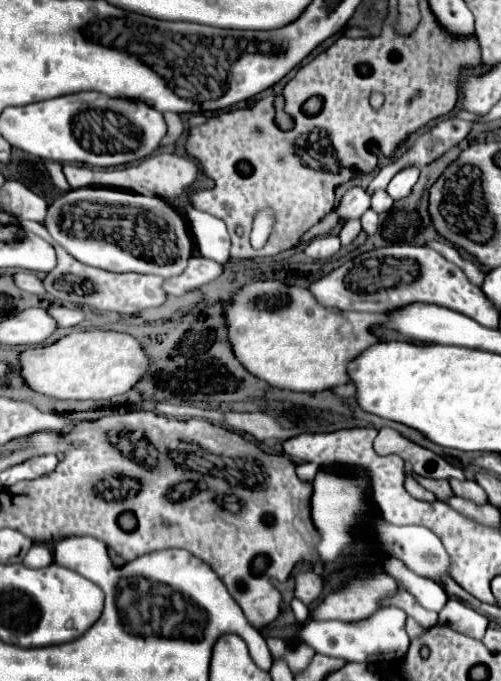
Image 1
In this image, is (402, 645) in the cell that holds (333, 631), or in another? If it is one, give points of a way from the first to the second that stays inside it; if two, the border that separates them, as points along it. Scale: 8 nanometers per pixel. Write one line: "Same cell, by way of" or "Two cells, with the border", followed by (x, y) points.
Same cell, by way of (362, 637)

